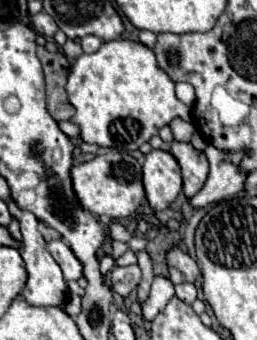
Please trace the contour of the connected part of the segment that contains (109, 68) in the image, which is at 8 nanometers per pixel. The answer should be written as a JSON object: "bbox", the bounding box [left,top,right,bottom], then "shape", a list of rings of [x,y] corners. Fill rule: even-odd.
{"bbox":[66,40,192,152],"shape":[[[132,40],[102,42],[96,52],[78,56],[68,74],[66,94],[76,110],[70,122],[80,128],[78,138],[118,152],[138,150],[176,116],[192,120],[190,106],[176,98],[174,82],[158,68],[154,52]]]}

